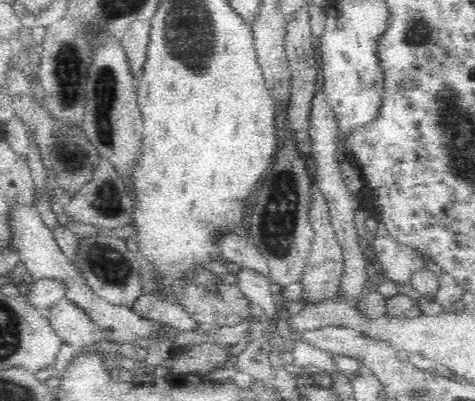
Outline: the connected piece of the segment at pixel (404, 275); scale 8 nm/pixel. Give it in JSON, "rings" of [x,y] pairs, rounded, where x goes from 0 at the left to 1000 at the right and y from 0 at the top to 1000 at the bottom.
{"rings":[[[804,556],[796,559],[783,603],[789,646],[811,673],[811,686],[836,708],[861,708],[859,691],[878,673],[903,663],[903,651],[876,621],[851,613],[825,594]]]}

